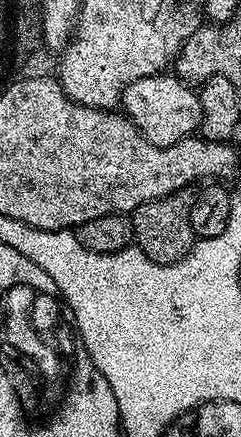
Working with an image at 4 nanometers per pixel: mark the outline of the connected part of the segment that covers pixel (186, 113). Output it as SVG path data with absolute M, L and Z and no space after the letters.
M173 74L148 76L128 84L123 97L123 112L151 143L160 148L190 139L200 129L202 121L200 95Z

